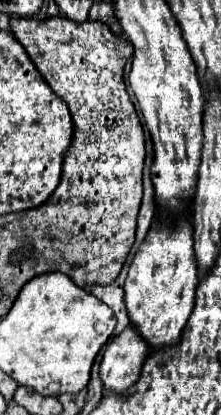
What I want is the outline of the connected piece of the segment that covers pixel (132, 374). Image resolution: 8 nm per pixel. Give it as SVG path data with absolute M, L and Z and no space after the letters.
M131 326L125 328L107 344L103 352L99 368L103 390L107 394L123 394L139 378L145 358L147 344L131 330Z

